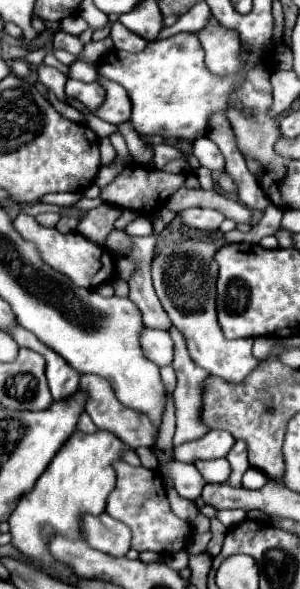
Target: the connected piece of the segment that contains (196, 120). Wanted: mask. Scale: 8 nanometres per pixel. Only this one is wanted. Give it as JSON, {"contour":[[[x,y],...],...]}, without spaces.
{"contour":[[[177,33],[163,41],[151,41],[141,53],[127,53],[127,51],[109,51],[107,57],[99,63],[99,75],[123,85],[131,99],[131,123],[137,133],[141,135],[161,135],[165,139],[183,139],[183,141],[195,141],[203,135],[207,135],[207,119],[211,113],[227,111],[227,101],[231,87],[237,85],[235,77],[217,77],[207,71],[203,47],[195,33]]]}

